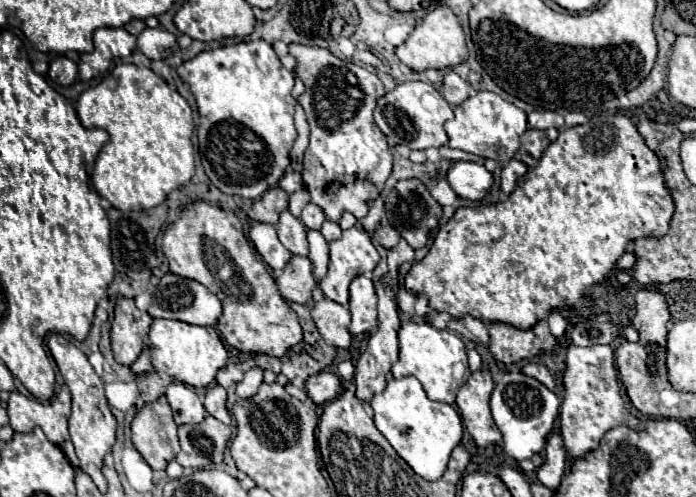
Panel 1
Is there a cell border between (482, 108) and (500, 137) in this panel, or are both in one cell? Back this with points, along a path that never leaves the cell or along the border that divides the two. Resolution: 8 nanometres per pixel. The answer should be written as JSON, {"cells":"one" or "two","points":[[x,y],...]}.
{"cells":"one","points":[[491,117],[493,131],[503,135]]}

